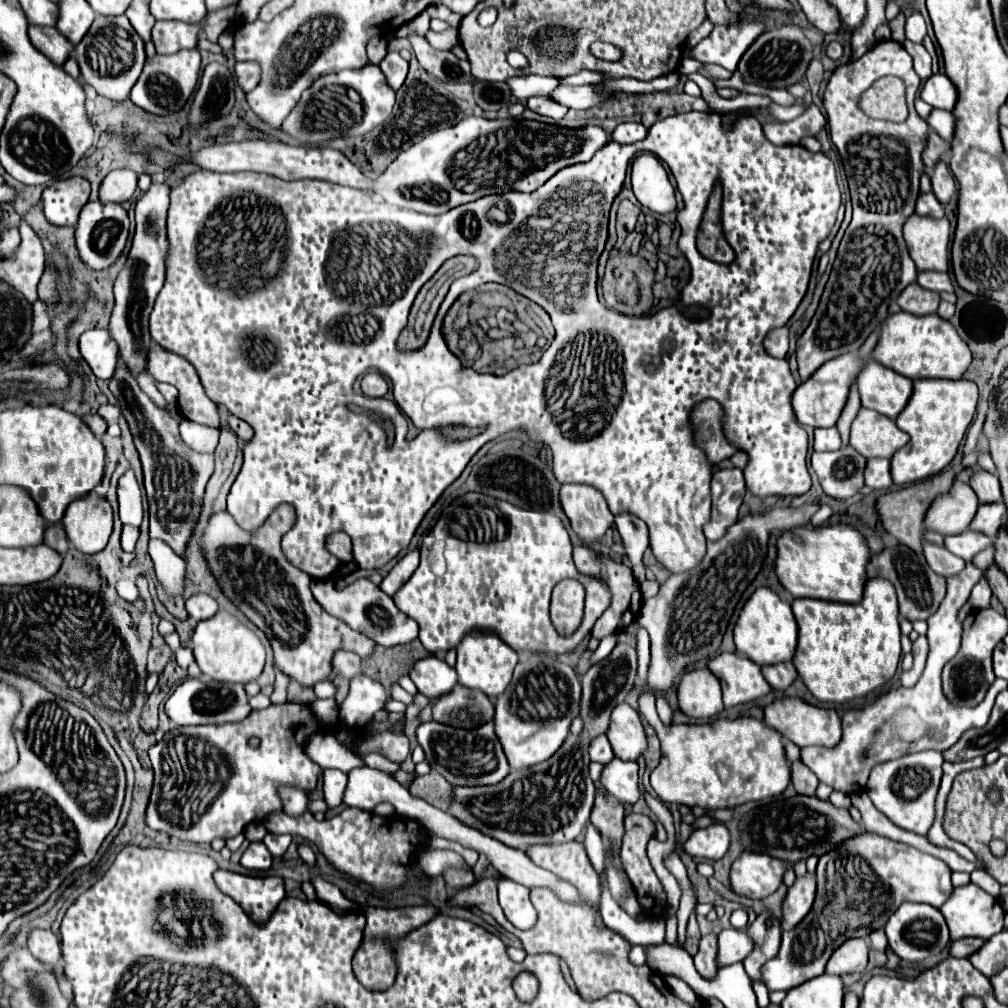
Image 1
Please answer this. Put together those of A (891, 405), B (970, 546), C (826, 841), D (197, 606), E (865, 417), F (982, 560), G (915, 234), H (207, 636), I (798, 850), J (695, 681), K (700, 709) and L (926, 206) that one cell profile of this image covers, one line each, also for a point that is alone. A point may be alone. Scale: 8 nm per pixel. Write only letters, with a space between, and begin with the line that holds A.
A
B
C I
D
E
F
G
H
J K
L

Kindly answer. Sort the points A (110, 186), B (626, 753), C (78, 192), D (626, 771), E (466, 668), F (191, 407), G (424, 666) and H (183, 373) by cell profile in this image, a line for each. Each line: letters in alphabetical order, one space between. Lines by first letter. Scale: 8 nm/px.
A
B
C
D
E
F H
G

